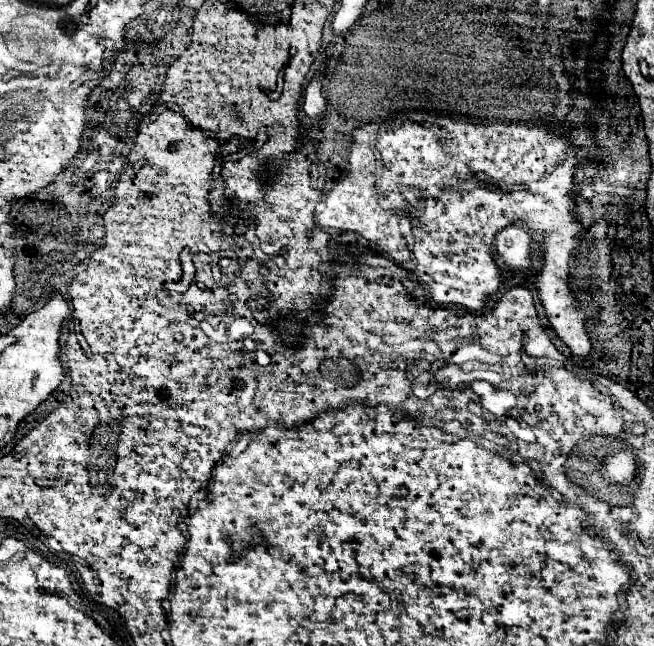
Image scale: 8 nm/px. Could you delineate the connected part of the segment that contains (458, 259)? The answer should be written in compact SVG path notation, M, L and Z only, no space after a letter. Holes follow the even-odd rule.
M425 116L423 124L411 120L405 120L405 124L402 122L399 125L398 120L389 124L387 122L363 124L363 128L355 130L355 142L350 150L349 170L345 179L338 180L333 190L327 192L323 200L325 208L319 212L317 223L322 228L341 228L341 230L359 232L363 238L379 244L383 252L395 256L397 264L403 266L405 270L415 268L415 274L419 276L421 284L429 292L431 304L481 310L485 298L497 290L497 268L491 258L493 238L503 226L523 220L529 228L545 236L541 248L543 270L535 276L533 282L539 290L539 298L547 310L549 322L557 332L557 336L571 348L573 354L587 356L591 352L591 342L583 326L583 316L577 312L577 304L569 294L569 262L573 248L577 246L577 236L581 234L581 226L579 222L571 224L569 220L563 220L563 218L577 218L573 206L573 194L571 194L575 164L577 158L575 158L575 150L569 144L569 138L549 134L545 128L529 128L529 126L497 124L497 122L483 124L483 122L437 118L437 116ZM373 140L376 149L381 152L383 165L378 166L376 156L373 156ZM391 190L401 192L413 204L413 208L405 210L405 216L411 216L411 220L403 216L403 210L396 208L385 210L379 206L379 197L383 194L388 196ZM419 190L425 190L423 206L417 206ZM407 232L413 232L413 248L411 248L411 240L407 240Z

